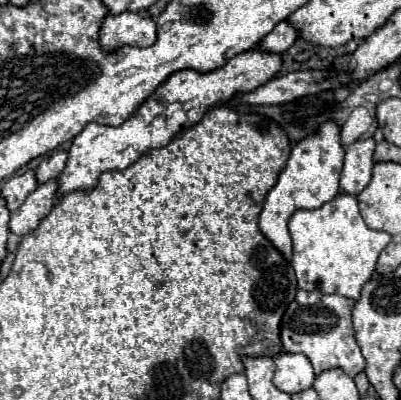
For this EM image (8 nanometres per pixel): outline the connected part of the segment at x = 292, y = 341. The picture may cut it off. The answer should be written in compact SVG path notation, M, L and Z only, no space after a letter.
M299 290L281 320L283 350L305 354L317 374L327 368L341 368L351 378L363 372L365 358L355 342L355 332L351 326L353 304L355 302L351 298L339 294L323 294L319 290L313 292Z

